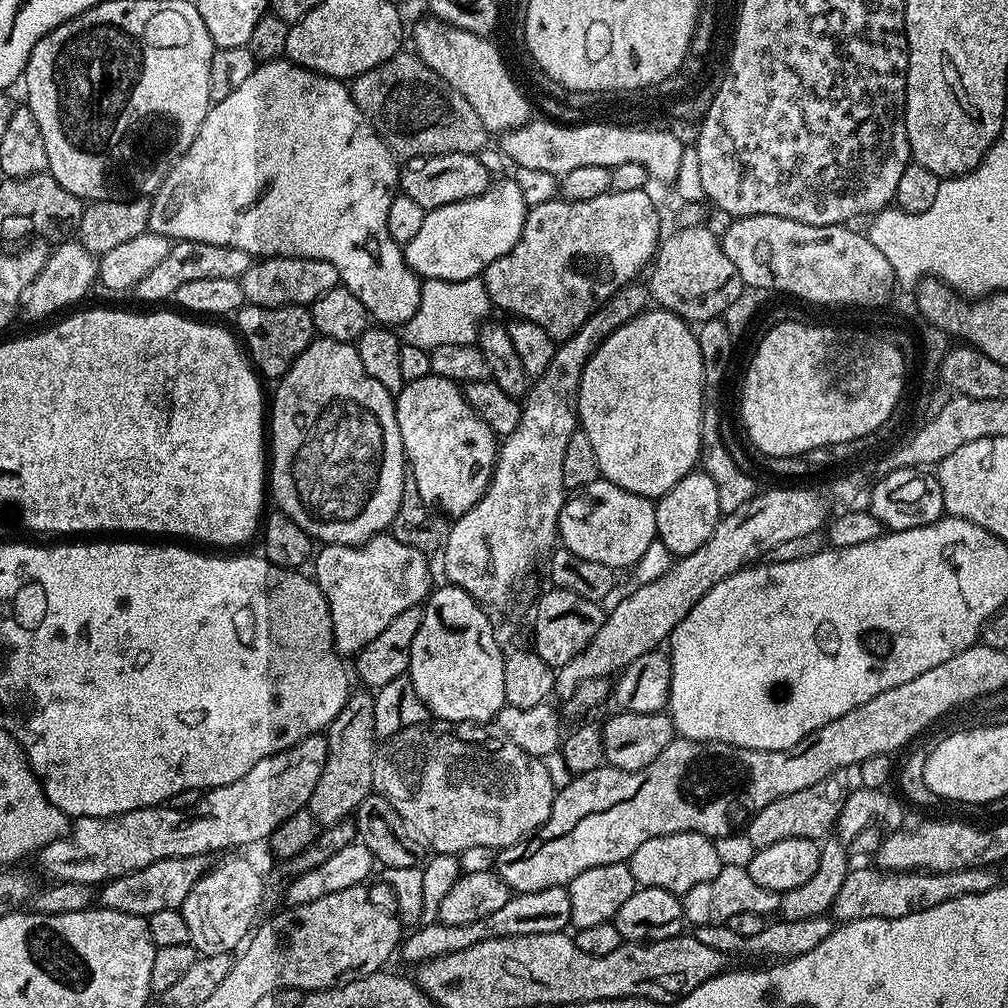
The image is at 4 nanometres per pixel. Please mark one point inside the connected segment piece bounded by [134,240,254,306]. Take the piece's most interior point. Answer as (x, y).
(186, 261)

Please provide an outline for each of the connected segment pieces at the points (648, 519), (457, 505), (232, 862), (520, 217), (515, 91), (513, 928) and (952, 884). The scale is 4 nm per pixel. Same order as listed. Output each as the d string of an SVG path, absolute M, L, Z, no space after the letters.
M603 478L590 482L590 486L569 495L560 511L558 540L578 558L602 562L613 570L636 564L657 543L656 505L649 497L622 490L614 482Z
M429 374L407 381L404 389L395 393L394 399L406 464L414 482L418 482L418 494L422 494L422 502L426 502L437 513L445 512L448 518L470 511L486 494L492 481L492 471L496 469L498 437L492 427L472 409L472 403L464 397L463 387L455 380L441 376Z
M240 854L229 856L232 856L229 860L222 861L217 868L216 865L209 867L204 876L194 882L179 907L190 930L191 945L200 956L235 953L249 939L264 900L264 880L259 870Z
M504 178L501 184L493 183L480 196L425 211L417 236L403 245L404 260L424 280L474 280L483 277L490 262L502 258L502 254L509 252L520 241L528 210L529 206L522 198L522 190L518 190L511 178Z
M427 19L418 21L416 29L410 32L410 40L416 43L415 55L474 106L474 114L482 118L482 126L486 126L489 134L513 132L533 119L534 112L524 97L525 89L512 85L513 78L501 68L499 56L488 44L462 32L453 32L453 27L442 20Z
M567 887L547 888L537 892L517 892L509 895L506 906L496 913L462 926L453 924L423 923L410 936L405 935L398 949L401 956L411 966L419 966L427 960L436 960L439 956L454 954L458 950L467 950L483 940L493 940L496 936L529 936L530 934L550 934L564 932L572 923L570 914L570 894Z
M853 867L847 874L842 888L832 904L831 915L840 922L849 920L869 920L870 918L902 918L906 914L920 913L933 909L944 901L970 893L985 893L999 887L1000 878L992 868L963 868L961 871L948 872L899 872L886 873L870 867Z

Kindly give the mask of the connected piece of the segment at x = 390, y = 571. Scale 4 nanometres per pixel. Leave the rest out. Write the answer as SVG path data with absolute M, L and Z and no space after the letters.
M390 534L373 536L364 544L325 543L320 549L314 556L314 564L316 560L314 579L322 590L330 610L332 643L344 658L355 657L356 653L362 651L367 644L374 642L374 638L378 638L378 634L382 634L382 630L386 630L386 626L390 626L390 622L394 622L394 618L398 618L402 610L423 605L434 584L432 572L428 569L429 557L423 552L414 550L414 546L398 542Z

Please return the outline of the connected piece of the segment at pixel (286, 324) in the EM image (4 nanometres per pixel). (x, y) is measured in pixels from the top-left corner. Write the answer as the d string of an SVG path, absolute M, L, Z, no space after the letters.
M245 303L244 307L235 313L235 320L237 326L240 327L239 335L242 337L243 347L251 363L265 377L266 375L273 376L273 378L283 376L298 358L298 354L302 354L302 350L306 350L306 346L314 339L312 313L304 306L263 308Z

